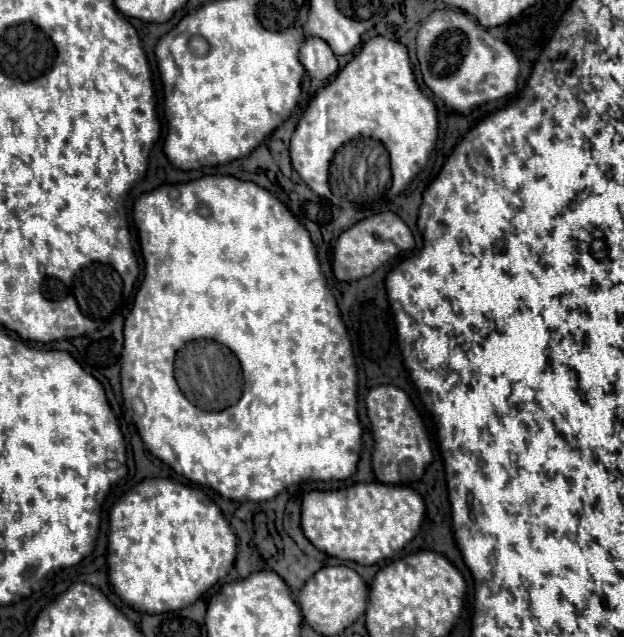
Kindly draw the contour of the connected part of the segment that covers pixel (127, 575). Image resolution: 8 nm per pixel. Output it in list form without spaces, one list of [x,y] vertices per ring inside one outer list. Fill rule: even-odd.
[[[146,478],[134,486],[110,512],[108,580],[114,592],[134,610],[166,614],[192,606],[208,588],[224,578],[236,560],[236,536],[220,508],[196,486],[170,478]]]

